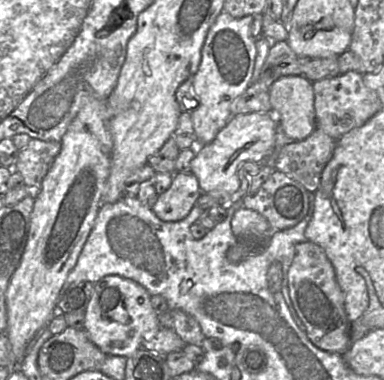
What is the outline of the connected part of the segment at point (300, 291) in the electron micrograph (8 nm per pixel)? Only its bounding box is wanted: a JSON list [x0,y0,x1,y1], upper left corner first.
[287,241,351,357]

